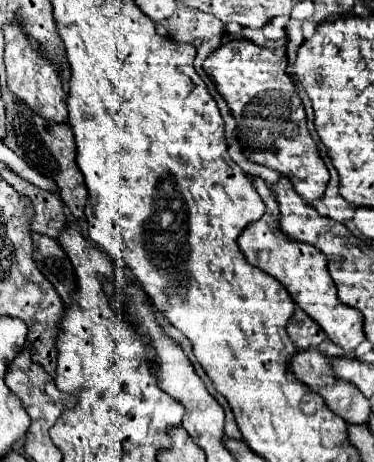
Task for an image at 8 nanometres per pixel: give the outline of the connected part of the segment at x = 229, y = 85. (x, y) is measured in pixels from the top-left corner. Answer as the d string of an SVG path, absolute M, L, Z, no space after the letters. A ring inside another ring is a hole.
M232 39L204 61L204 71L216 81L216 91L224 97L236 119L242 153L250 161L286 175L294 183L296 193L308 203L320 199L330 175L306 129L306 111L302 101L296 99L296 85L282 71L280 57L252 41Z

